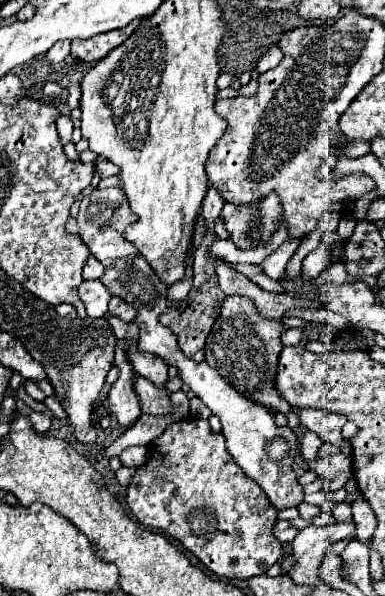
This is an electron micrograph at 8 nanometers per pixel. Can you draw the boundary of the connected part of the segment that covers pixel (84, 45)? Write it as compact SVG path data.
M135 19L133 23L129 23L127 27L119 29L119 31L109 31L109 33L101 33L95 35L91 39L81 39L81 41L73 41L71 45L71 55L79 61L85 63L95 63L99 59L103 59L111 49L115 49L117 45L121 45L137 27L139 27L139 19Z

